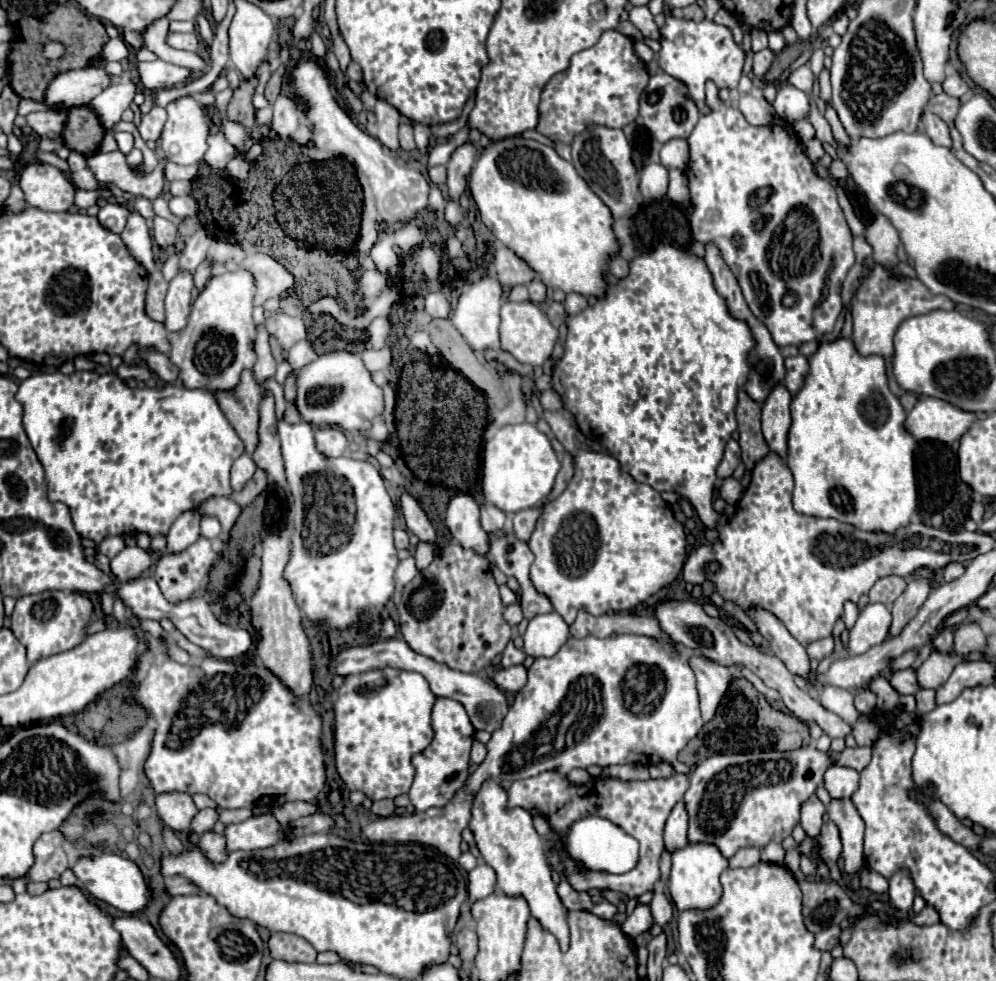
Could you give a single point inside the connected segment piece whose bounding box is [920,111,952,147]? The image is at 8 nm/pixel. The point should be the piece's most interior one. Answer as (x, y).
(937, 130)

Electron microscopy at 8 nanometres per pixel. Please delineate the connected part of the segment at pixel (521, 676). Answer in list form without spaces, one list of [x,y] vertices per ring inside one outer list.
[[[500,665],[488,667],[486,675],[506,691],[520,691],[526,683],[526,667],[524,665],[514,665],[508,669],[500,669]]]

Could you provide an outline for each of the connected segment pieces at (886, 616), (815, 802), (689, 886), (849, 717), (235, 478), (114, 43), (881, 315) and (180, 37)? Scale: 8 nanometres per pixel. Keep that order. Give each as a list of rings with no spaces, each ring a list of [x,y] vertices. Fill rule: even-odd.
[[[882,603],[868,605],[860,613],[856,625],[850,629],[846,651],[850,655],[862,655],[870,647],[880,645],[888,635],[890,621],[892,621],[892,617],[890,617],[890,609],[886,605],[882,605]]]
[[[816,795],[802,807],[802,829],[806,831],[808,837],[816,837],[822,829],[822,815],[824,815],[824,805]]]
[[[696,843],[696,845],[686,845],[680,851],[672,853],[672,873],[668,879],[668,889],[670,897],[676,905],[678,911],[686,909],[712,909],[720,897],[722,897],[722,887],[720,887],[720,873],[728,867],[728,859],[720,855],[720,851],[712,845]]]
[[[824,687],[820,693],[820,703],[830,713],[836,713],[844,721],[858,721],[860,713],[852,703],[852,693],[840,687]]]
[[[250,455],[238,457],[234,461],[234,465],[232,465],[232,483],[230,483],[232,489],[234,491],[242,491],[242,487],[248,483],[248,479],[252,479],[254,471],[256,471],[256,465],[254,465]]]
[[[116,37],[116,39],[110,39],[110,41],[104,45],[104,49],[102,49],[98,61],[94,63],[94,67],[106,67],[106,63],[108,63],[110,59],[122,61],[122,59],[126,59],[126,57],[128,57],[128,47],[126,47],[126,43],[124,43],[122,37]]]
[[[876,265],[876,269],[862,281],[858,287],[856,295],[852,297],[850,311],[852,311],[852,321],[854,321],[854,333],[852,341],[854,347],[858,349],[860,355],[880,355],[886,361],[886,371],[892,371],[892,355],[894,355],[894,345],[892,337],[898,329],[898,325],[916,315],[924,315],[936,309],[950,311],[954,309],[954,303],[950,299],[944,299],[942,295],[932,295],[920,279],[908,279],[908,277],[894,277],[888,269]]]
[[[168,33],[166,43],[174,49],[186,49],[186,51],[196,51],[200,47],[200,39],[196,33]]]

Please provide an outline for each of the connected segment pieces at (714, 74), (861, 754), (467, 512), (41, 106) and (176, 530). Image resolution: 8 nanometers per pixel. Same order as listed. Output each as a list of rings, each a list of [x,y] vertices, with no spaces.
[[[666,17],[660,45],[662,45],[658,53],[660,69],[684,81],[696,103],[704,99],[704,85],[708,79],[712,79],[718,89],[736,89],[744,67],[744,51],[734,43],[732,31],[728,27],[716,25],[714,21],[708,19],[694,23],[678,17]]]
[[[846,747],[836,759],[838,759],[840,765],[852,767],[852,769],[856,769],[856,771],[862,771],[862,769],[868,765],[870,755],[872,755],[872,749],[870,749],[870,747],[854,747],[854,749]]]
[[[454,495],[450,499],[444,523],[454,543],[478,555],[488,553],[488,533],[480,527],[480,507],[470,495]]]
[[[23,99],[21,100],[21,111],[18,111],[19,115],[26,116],[30,112],[40,111],[40,110],[51,110],[56,107],[50,107],[46,105],[44,102],[36,102],[31,99]]]
[[[186,511],[176,519],[176,523],[170,527],[170,533],[166,535],[166,553],[180,553],[196,539],[200,537],[200,513],[198,511]]]

